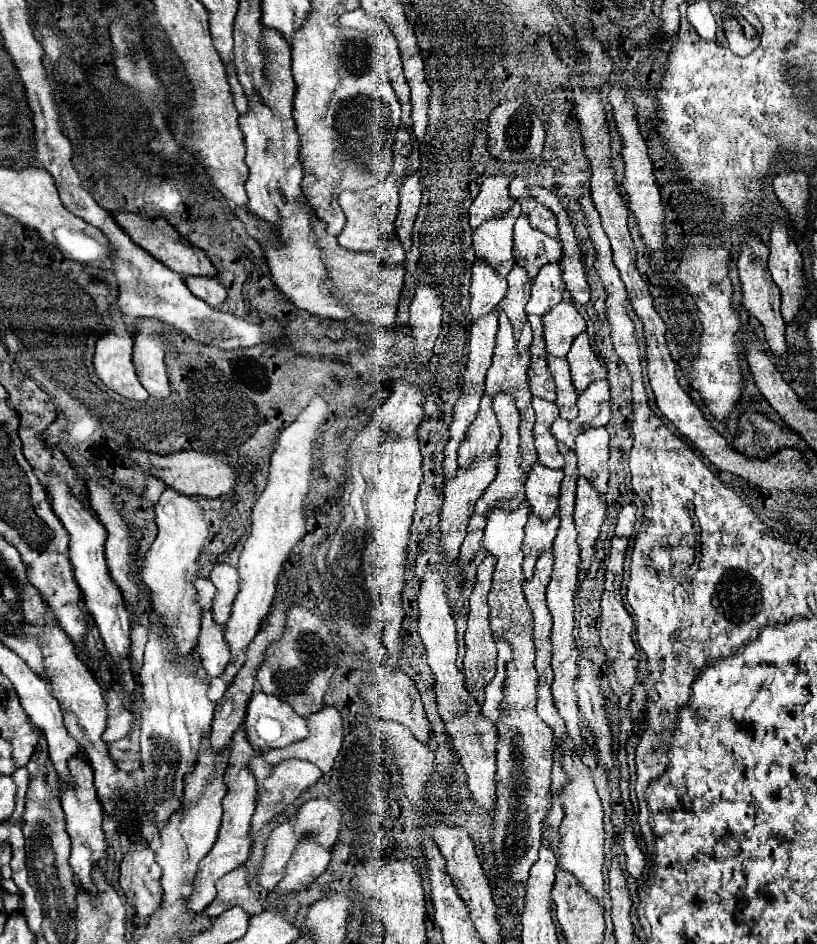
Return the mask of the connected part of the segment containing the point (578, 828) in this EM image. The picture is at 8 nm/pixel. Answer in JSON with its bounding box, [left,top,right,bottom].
[559,747,603,901]

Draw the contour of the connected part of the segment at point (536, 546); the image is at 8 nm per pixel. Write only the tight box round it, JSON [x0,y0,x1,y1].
[523,513,559,579]

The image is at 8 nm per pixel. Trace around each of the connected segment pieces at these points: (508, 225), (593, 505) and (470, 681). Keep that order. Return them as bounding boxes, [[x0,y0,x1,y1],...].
[[473,205,519,275],[575,479,605,569],[465,555,497,705]]

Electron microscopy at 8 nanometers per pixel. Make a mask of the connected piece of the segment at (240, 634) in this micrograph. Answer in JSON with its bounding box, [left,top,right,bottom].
[221,395,329,685]

